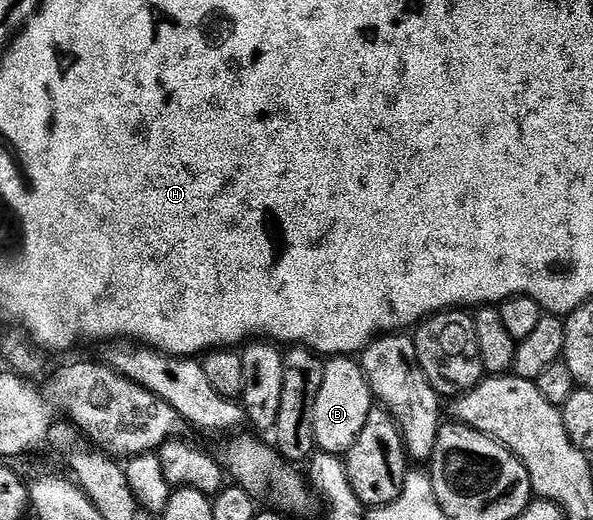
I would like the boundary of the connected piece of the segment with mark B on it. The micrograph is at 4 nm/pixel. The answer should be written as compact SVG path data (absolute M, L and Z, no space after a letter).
M334 356L324 361L321 380L311 396L309 422L313 430L313 443L322 452L344 454L355 442L367 414L375 406L375 397L365 380L360 363L349 356Z

